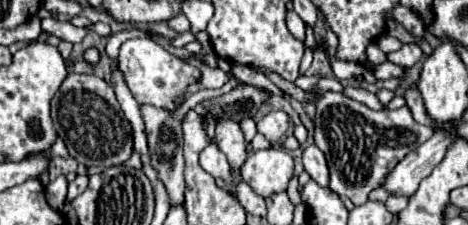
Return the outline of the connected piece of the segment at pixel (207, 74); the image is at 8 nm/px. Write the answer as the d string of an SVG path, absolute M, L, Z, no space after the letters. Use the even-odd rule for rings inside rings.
M192 59L190 61L192 65L196 65L196 67L200 67L200 71L202 71L202 81L190 84L182 97L178 97L176 102L178 105L182 105L184 101L190 97L195 91L200 89L220 89L226 81L228 81L228 75L224 73L224 71L220 71L220 69L210 69L210 67L206 67L206 65L202 65L202 63L198 63L196 59Z

